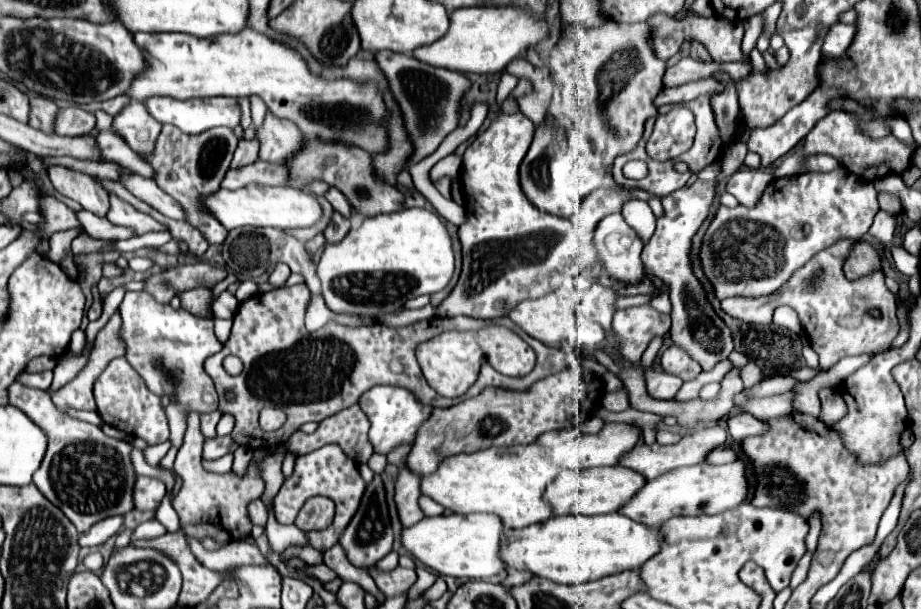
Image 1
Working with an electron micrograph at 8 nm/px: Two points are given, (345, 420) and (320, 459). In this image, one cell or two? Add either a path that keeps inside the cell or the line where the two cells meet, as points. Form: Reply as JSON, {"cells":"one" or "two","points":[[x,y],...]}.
{"cells":"two","points":[[297,456],[311,453],[329,444],[336,444],[357,464]]}

